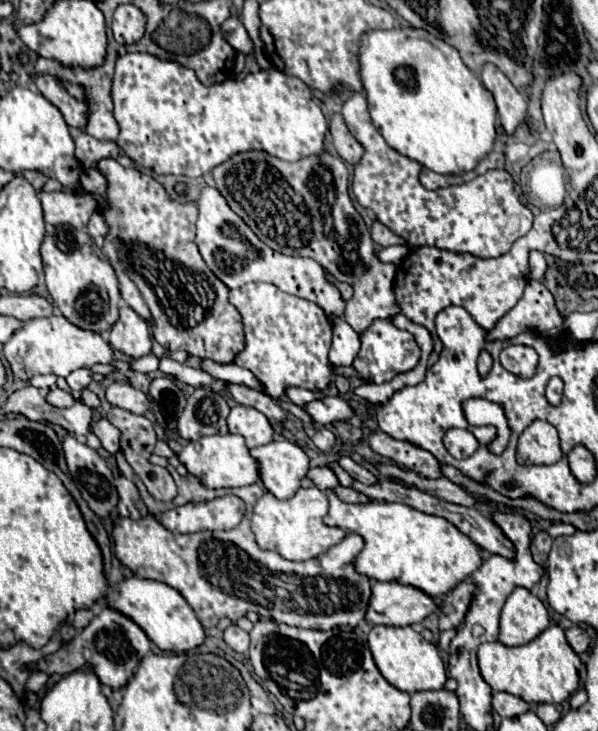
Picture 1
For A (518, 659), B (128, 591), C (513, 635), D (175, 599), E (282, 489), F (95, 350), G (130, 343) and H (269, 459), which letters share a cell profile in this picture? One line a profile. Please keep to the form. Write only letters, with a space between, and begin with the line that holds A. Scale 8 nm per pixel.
A
B D
C
E H
F
G

